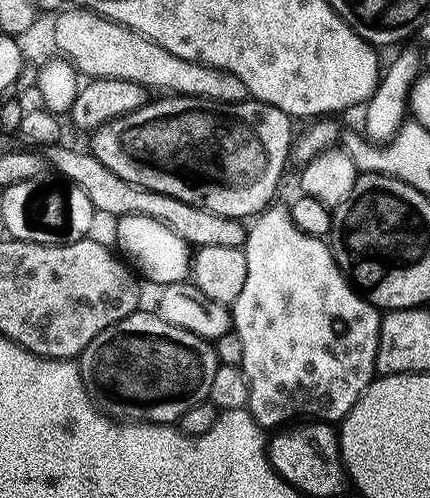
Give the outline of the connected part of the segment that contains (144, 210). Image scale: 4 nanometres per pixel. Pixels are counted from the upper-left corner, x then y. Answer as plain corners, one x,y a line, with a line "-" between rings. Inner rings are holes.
52,145
47,148
46,159
53,167
57,176
63,177
67,182
78,185
86,197
90,197
93,208
104,215
119,217
128,214
145,214
156,221
169,226
179,237
199,249
206,245
223,245
226,248
234,249
243,247
248,239
248,227
244,219
231,219
218,213
210,213
205,207
195,207
186,201
178,201
178,197
170,197
166,193
158,193
146,189
142,185
134,185
118,173
106,169
98,157
92,155
91,150
79,151
76,147
60,147

